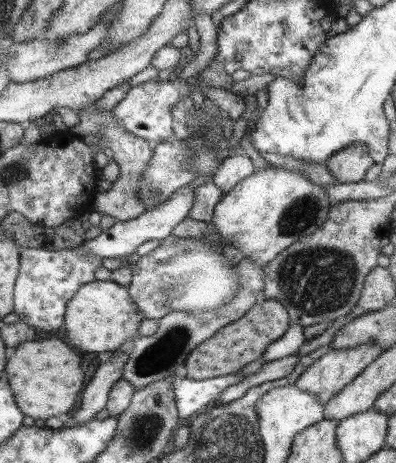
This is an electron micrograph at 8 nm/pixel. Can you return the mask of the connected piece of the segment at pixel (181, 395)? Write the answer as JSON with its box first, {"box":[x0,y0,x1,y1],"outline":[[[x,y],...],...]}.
{"box":[171,373,247,419],"outline":[[[233,373],[200,380],[187,379],[185,376],[173,378],[171,389],[175,393],[175,407],[177,407],[178,416],[185,419],[197,411],[204,411],[216,403],[221,390],[243,380],[245,376],[247,375]]]}

